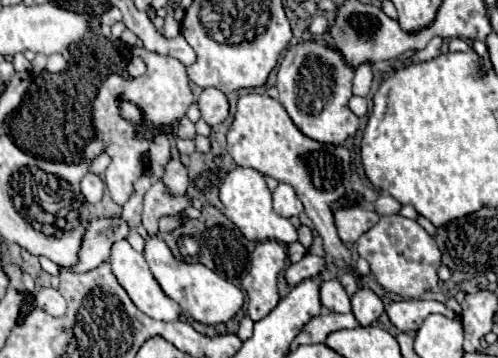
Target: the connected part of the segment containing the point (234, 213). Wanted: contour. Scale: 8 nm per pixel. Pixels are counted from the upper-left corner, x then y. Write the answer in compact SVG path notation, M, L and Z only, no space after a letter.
M236 167L234 171L228 173L228 177L224 179L224 183L220 187L220 201L224 203L224 215L242 231L242 235L246 239L260 241L260 243L268 241L268 239L276 239L286 245L298 241L298 231L290 223L290 219L280 217L272 209L272 193L264 183L262 173L258 173L254 169L246 169L246 167Z

